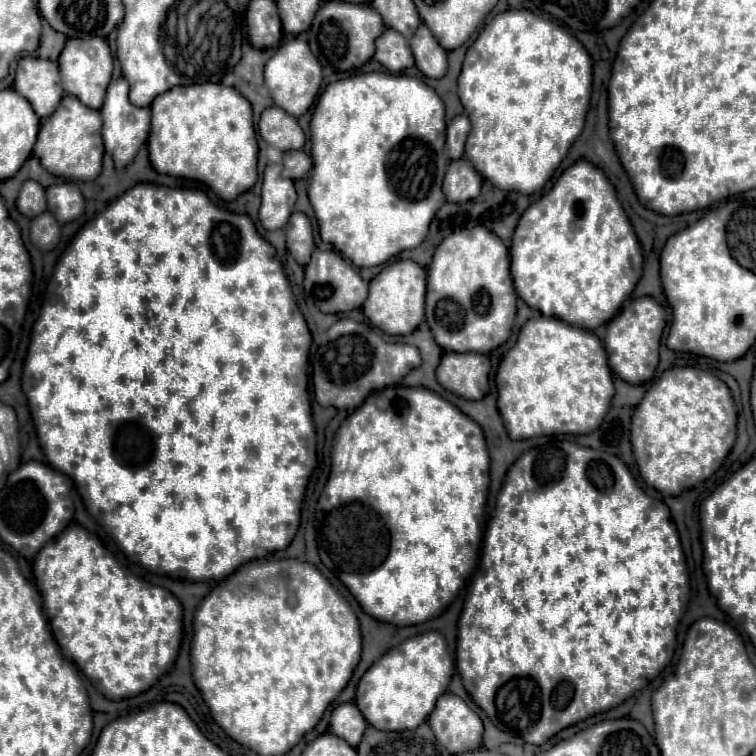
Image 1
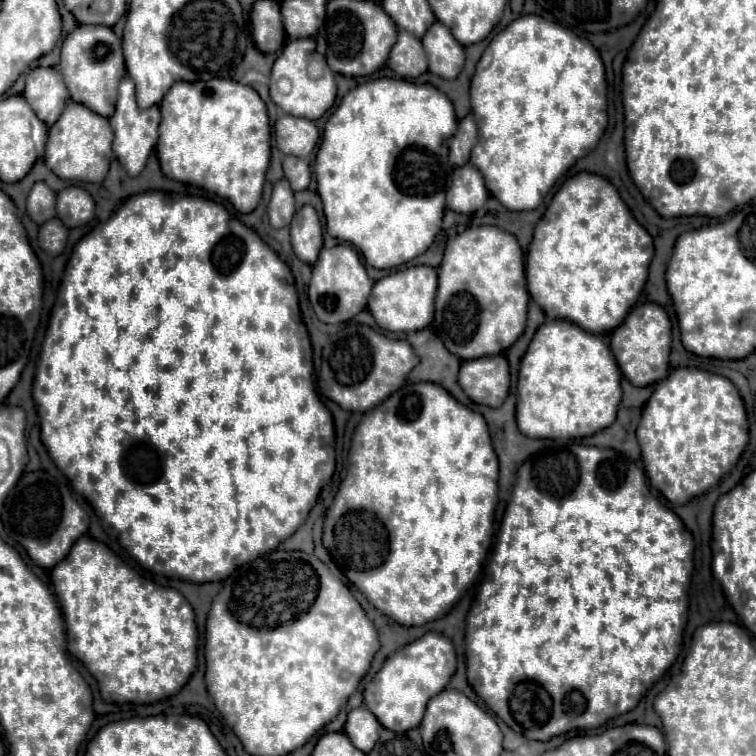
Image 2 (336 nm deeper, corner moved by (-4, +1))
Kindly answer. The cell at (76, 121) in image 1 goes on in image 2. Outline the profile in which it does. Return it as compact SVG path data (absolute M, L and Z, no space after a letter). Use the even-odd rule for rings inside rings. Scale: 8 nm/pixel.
M71 101L67 103L67 109L61 113L59 121L55 121L55 125L51 125L49 129L45 163L61 179L101 183L109 171L109 163L113 157L111 141L113 133L109 119L99 117L97 113L91 113L91 109L87 109L85 105Z

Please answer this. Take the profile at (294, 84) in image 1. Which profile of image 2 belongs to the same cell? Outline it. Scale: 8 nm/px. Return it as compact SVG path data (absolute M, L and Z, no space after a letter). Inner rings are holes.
M313 39L289 41L271 71L271 99L277 103L277 107L281 107L289 115L307 117L307 119L315 121L315 119L323 117L323 113L327 109L331 109L331 105L335 103L335 95L337 95L337 85L335 85L333 71L329 69L325 57L321 53L317 53L315 41ZM283 79L287 79L287 89L291 89L289 93L279 91L279 89L283 89L283 87L279 87L279 83Z

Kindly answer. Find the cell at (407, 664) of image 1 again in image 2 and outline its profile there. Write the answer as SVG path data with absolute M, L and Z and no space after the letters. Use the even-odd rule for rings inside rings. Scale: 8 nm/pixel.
M425 633L421 639L405 645L383 663L381 671L365 687L365 707L375 713L385 729L397 733L409 731L421 723L427 701L447 687L455 667L453 643L439 633Z

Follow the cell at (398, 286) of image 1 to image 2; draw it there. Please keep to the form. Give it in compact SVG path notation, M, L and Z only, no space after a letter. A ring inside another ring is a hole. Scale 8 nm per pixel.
M425 265L409 267L405 271L391 273L375 283L369 297L369 311L381 329L393 333L419 331L425 329L433 319L435 293L437 293L437 271Z

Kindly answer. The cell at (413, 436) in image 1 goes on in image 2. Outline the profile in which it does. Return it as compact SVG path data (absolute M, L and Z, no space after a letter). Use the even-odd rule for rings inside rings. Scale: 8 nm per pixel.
M407 383L399 391L395 391L387 401L365 413L361 423L355 429L351 449L349 449L349 471L339 485L333 505L327 509L325 527L323 527L323 545L347 575L347 579L359 587L359 591L369 599L369 603L379 609L389 619L405 625L419 627L429 621L435 621L447 613L447 609L461 597L461 593L477 579L483 559L491 547L493 539L493 513L497 505L497 455L491 447L489 429L485 423L485 439L483 439L483 415L461 405L451 393L447 393L441 385L435 383Z

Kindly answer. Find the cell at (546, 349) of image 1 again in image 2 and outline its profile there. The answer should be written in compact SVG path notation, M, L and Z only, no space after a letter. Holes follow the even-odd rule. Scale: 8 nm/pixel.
M557 319L537 329L519 367L517 425L527 437L589 437L615 421L621 401L621 371L607 343L579 325Z

